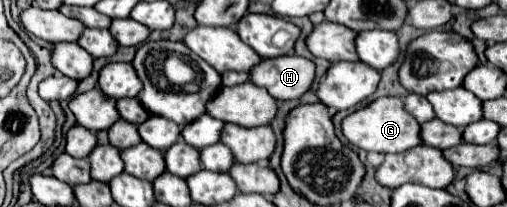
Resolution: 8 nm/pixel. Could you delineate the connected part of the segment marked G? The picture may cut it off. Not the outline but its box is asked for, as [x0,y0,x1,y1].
[342,97,422,153]

